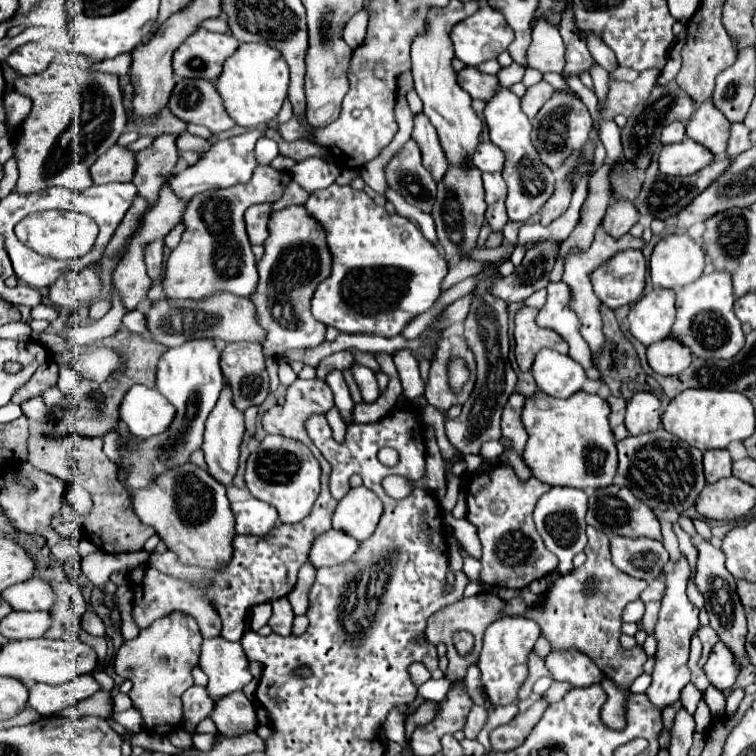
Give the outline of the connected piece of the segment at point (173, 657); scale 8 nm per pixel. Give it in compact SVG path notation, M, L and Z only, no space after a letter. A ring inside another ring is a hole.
M172 613L158 619L132 641L122 643L116 653L114 669L120 677L132 681L130 699L140 709L144 727L152 733L166 735L176 729L182 719L182 693L194 685L192 669L198 667L198 651L202 637L192 617L184 613Z

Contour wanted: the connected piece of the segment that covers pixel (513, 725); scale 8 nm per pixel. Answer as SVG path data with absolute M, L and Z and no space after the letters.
M536 701L526 713L518 713L510 723L496 727L490 733L492 751L510 751L510 749L516 749L518 745L522 745L526 735L540 721L544 709L546 709L546 703Z

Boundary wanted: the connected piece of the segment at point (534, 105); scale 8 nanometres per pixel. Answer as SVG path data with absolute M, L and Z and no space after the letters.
M540 81L526 91L526 95L521 98L521 109L528 115L528 119L532 119L540 111L540 107L550 99L550 95L554 95L554 87L550 87L546 81Z

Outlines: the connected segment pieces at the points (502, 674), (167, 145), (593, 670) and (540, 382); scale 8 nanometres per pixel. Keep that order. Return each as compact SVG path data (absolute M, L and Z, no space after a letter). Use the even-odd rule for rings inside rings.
M502 617L488 625L484 633L484 647L480 653L480 673L482 689L492 705L507 705L518 698L518 691L526 681L528 671L528 653L540 637L540 627L536 621L524 617Z
M160 135L154 139L152 147L138 151L138 167L132 183L138 187L138 195L148 201L146 213L158 201L162 185L174 175L174 167L178 163L178 135Z
M552 651L546 667L554 681L566 681L570 687L588 687L602 681L602 671L580 651Z
M554 349L538 351L532 365L532 375L540 391L558 399L566 399L580 391L586 381L584 369L574 359Z

